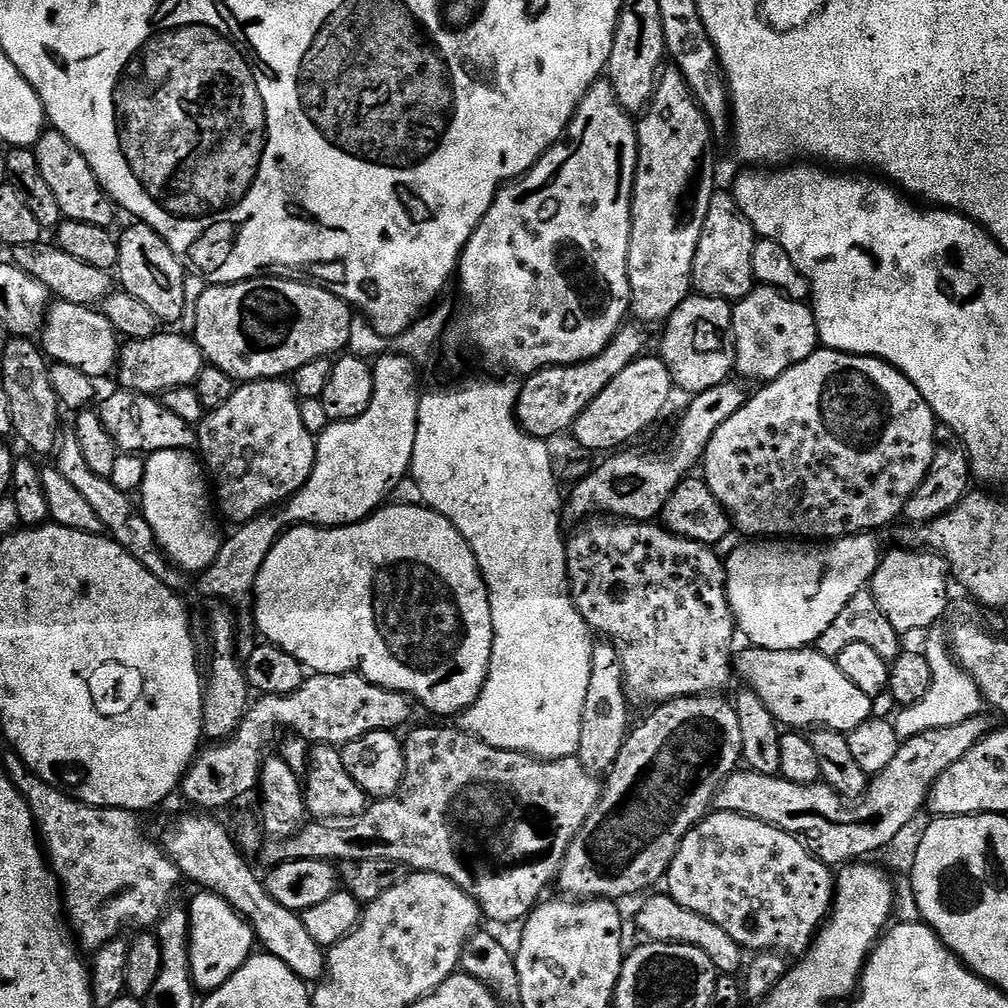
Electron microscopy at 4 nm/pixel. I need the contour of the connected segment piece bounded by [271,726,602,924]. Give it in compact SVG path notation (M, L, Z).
M452 726L452 728L416 728L412 733L407 737L403 737L402 743L404 745L404 777L400 783L400 788L393 794L393 796L385 796L383 798L376 798L371 801L368 805L368 809L364 811L361 816L356 817L354 823L351 826L329 826L324 822L308 822L305 823L304 827L300 829L296 835L291 836L290 839L283 841L283 843L276 842L271 845L272 847L272 856L273 861L279 862L281 860L326 860L329 862L343 862L346 860L361 860L362 858L382 858L383 860L389 860L390 862L398 862L399 864L404 865L405 869L415 870L418 872L433 872L434 874L442 874L442 878L448 878L454 886L461 888L470 899L475 900L479 905L481 913L485 917L488 916L492 920L497 920L500 924L512 924L517 920L517 922L523 921L527 917L528 913L532 911L533 908L537 907L541 903L544 891L548 888L548 883L555 881L557 879L560 864L564 861L564 855L566 850L570 846L572 839L578 834L578 830L582 830L582 826L586 822L586 818L590 818L590 814L594 810L596 803L600 801L600 793L602 791L602 784L595 775L592 775L583 766L580 764L576 756L568 756L565 760L537 760L535 756L527 756L521 752L507 752L506 750L498 750L471 736L469 732L460 731L459 727Z

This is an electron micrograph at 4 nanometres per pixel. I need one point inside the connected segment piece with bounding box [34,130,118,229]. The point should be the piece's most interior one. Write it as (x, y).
(80, 197)

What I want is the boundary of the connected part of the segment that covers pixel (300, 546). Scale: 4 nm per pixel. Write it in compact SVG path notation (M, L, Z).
M392 504L381 507L358 524L345 528L314 528L311 526L293 526L276 541L270 554L262 562L262 570L256 579L256 624L267 643L275 648L286 650L305 669L316 674L342 674L354 672L365 676L372 684L382 686L391 692L400 692L409 701L421 704L428 712L436 716L459 717L478 698L482 686L488 677L490 654L492 653L492 615L488 601L488 587L480 572L478 562L460 531L445 516L440 516L427 506L416 504Z

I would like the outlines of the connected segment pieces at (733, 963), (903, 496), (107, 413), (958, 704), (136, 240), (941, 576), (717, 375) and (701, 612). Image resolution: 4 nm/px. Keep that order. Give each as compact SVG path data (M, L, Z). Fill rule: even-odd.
M667 894L651 896L647 897L649 900L641 906L640 913L636 916L637 926L648 935L645 937L649 941L694 946L698 950L702 950L702 954L706 954L706 958L710 958L710 962L720 974L741 971L746 960L745 953L740 944L734 942L734 938L730 938L730 934L726 934L726 930L722 930L722 926L710 922L710 918L706 918L702 914L694 914L694 910L686 910L686 906L678 906L678 902L674 902L672 897Z
M821 347L819 350L810 353L802 362L798 362L794 366L790 366L790 370L786 370L777 378L777 380L769 380L763 385L761 392L756 392L747 397L742 406L742 410L738 410L738 414L734 414L730 418L726 418L726 422L722 422L722 426L718 426L718 430L714 430L714 438L710 438L710 442L704 451L704 459L702 461L702 479L708 488L714 494L714 498L718 498L718 502L726 511L728 518L732 522L732 527L738 533L741 532L744 538L795 538L800 542L831 542L833 540L841 540L843 536L858 536L861 534L871 533L872 528L884 528L891 520L900 520L906 502L916 493L918 486L922 486L922 482L926 478L926 474L932 465L932 459L936 457L936 449L938 441L936 441L936 428L938 429L938 421L936 415L930 410L930 406L926 402L926 398L922 398L922 394L914 387L913 384L902 375L892 364L887 364L885 360L879 360L876 356L854 356L850 352L836 352L832 348Z
M116 390L113 396L104 400L104 405L98 408L100 421L108 432L109 438L121 453L124 454L151 454L158 450L178 450L179 448L191 449L197 443L193 425L189 424L183 415L171 412L159 404L156 396L142 396L138 392Z
M936 630L929 631L927 636L928 641L922 648L932 671L930 691L927 692L926 698L922 698L922 702L914 702L909 708L900 708L895 713L896 733L900 735L901 741L914 738L918 734L926 734L926 730L942 730L946 726L955 726L957 722L966 722L966 718L974 718L982 712L982 697L978 686L974 678L970 678L970 674L966 674L956 663L949 641L940 640Z
M139 222L133 223L133 225L133 228L126 229L124 233L119 233L118 236L120 245L120 253L118 254L119 287L130 293L134 298L138 298L138 302L142 302L142 306L146 306L146 310L161 325L176 326L179 320L183 321L185 319L186 297L183 282L186 269L181 264L180 259L170 250L167 242L151 226Z
M895 550L883 557L880 564L876 567L870 581L870 591L873 598L878 602L882 614L890 618L890 626L901 634L907 632L920 632L931 629L944 616L944 611L948 608L948 584L950 585L950 573L948 563L935 552L927 550Z
M693 294L682 302L682 306L678 306L678 310L674 310L672 317L663 325L664 345L658 352L672 376L673 385L679 391L681 388L687 394L699 394L725 383L731 377L728 375L733 375L736 366L736 343L732 341L732 310L733 305L727 300Z
M588 522L577 532L580 533L573 540L571 537L566 544L568 550L568 586L572 594L572 601L576 604L576 609L582 614L582 618L588 623L589 629L597 637L612 644L614 650L617 651L624 671L624 692L629 705L659 706L671 700L683 700L686 696L723 693L728 679L733 679L734 676L732 635L735 637L738 632L736 622L732 619L732 607L728 605L728 574L725 561L719 560L712 553L715 551L709 545L675 536L667 528L656 522Z

